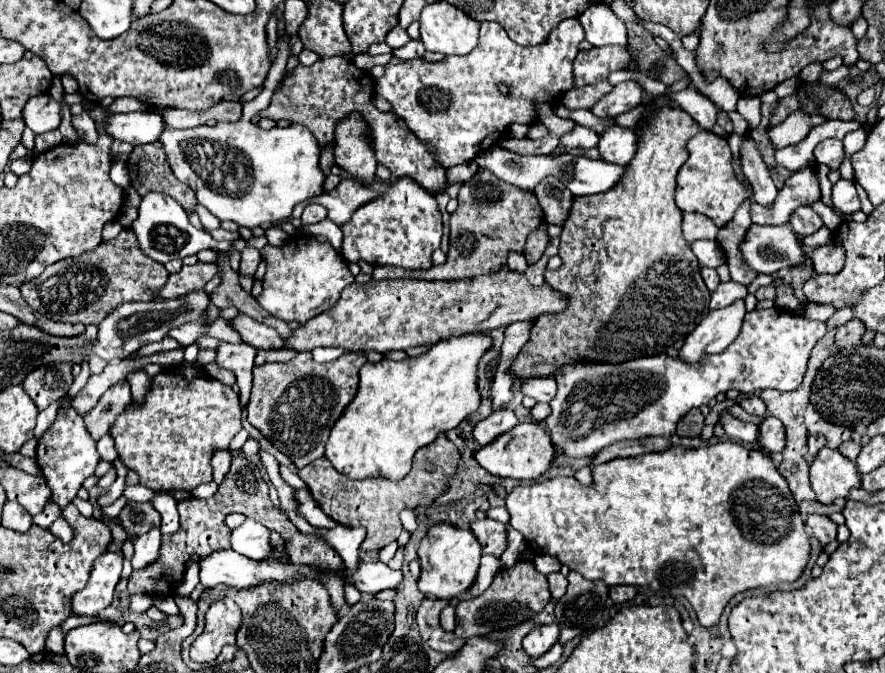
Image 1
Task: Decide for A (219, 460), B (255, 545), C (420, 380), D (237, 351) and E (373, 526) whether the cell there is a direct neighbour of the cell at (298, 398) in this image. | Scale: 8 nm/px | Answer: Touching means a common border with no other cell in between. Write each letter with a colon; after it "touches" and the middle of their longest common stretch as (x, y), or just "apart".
A: apart
B: apart
C: touches (345, 407)
D: touches (251, 386)
E: touches (311, 461)

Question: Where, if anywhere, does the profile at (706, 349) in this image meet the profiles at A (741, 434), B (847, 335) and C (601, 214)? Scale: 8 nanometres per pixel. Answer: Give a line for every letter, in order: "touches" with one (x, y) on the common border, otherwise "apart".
A: apart
B: apart
C: touches (696, 325)

